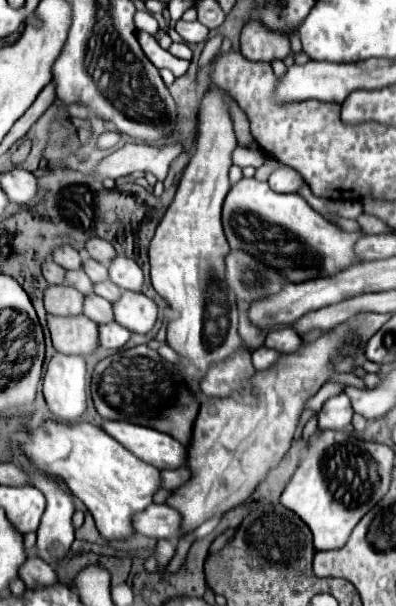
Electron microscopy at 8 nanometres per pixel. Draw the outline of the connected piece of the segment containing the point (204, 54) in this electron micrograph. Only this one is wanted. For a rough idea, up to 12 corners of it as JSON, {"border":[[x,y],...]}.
{"border":[[219,33],[207,39],[205,49],[199,57],[197,71],[217,55],[221,47]]}

